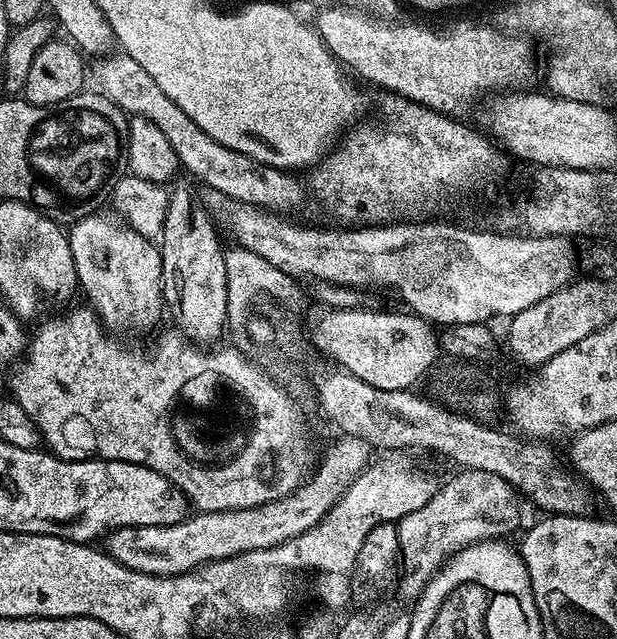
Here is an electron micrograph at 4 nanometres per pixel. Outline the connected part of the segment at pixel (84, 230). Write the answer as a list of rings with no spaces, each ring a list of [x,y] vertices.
[[[118,213],[86,214],[78,219],[69,230],[73,264],[76,268],[78,287],[87,293],[87,299],[104,323],[115,326],[151,326],[165,311],[163,297],[163,256],[160,247],[141,232],[132,228],[130,223]]]

